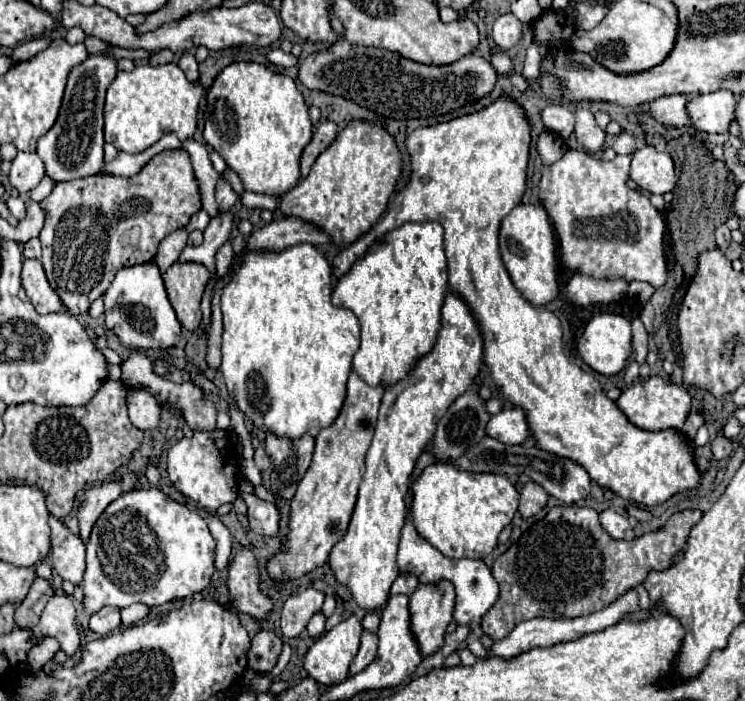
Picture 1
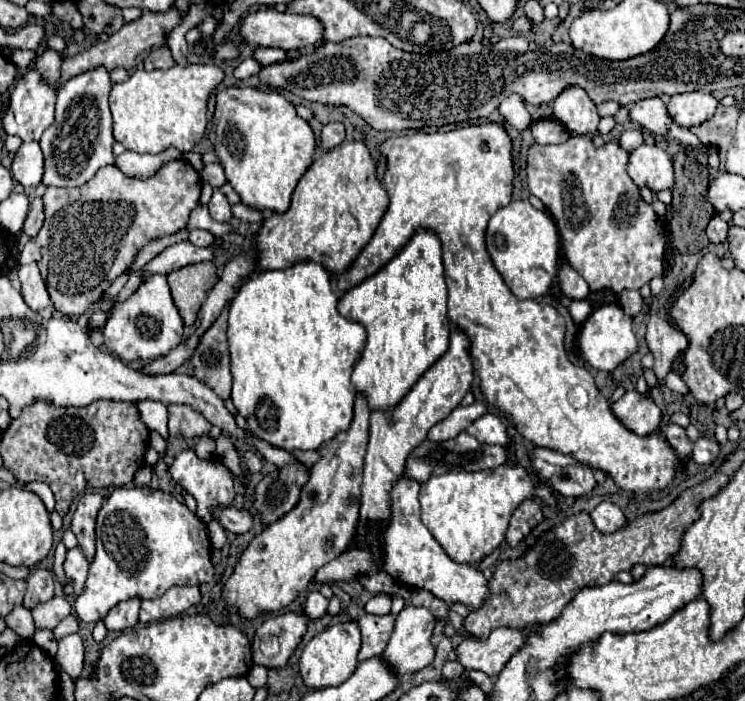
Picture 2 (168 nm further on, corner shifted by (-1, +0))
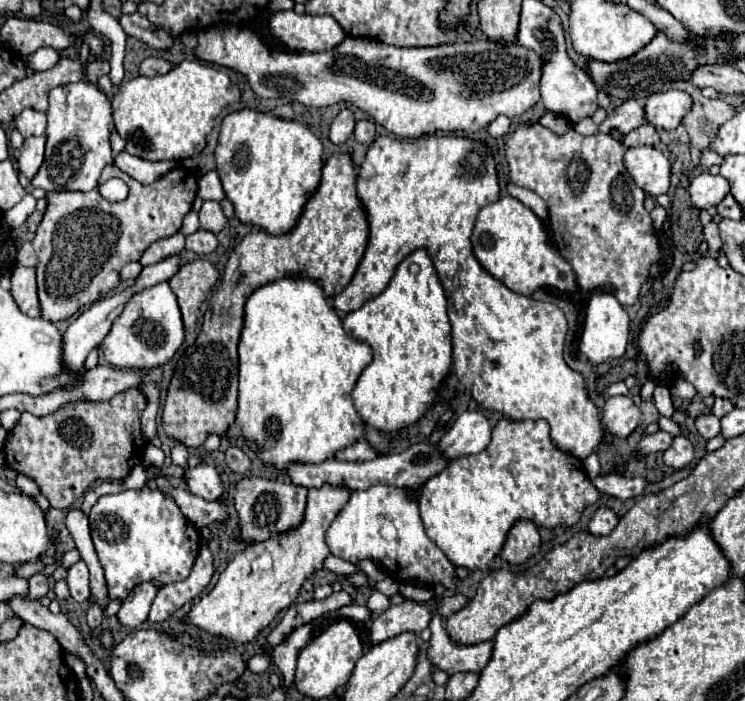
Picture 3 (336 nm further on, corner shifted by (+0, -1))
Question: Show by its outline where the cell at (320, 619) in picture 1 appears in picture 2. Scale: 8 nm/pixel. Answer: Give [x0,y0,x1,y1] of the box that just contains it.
[304,591,328,621]

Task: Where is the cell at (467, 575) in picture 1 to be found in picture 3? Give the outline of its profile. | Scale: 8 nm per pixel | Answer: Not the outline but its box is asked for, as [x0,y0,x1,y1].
[325,486,457,588]

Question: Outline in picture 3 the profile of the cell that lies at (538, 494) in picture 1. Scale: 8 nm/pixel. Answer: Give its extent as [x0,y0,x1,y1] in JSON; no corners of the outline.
[501,520,539,564]

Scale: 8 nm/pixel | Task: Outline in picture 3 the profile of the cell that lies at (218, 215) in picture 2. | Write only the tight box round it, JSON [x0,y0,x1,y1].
[199,200,227,234]

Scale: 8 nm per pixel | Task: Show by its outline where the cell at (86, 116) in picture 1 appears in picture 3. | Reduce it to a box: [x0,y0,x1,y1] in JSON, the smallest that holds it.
[31,82,113,192]

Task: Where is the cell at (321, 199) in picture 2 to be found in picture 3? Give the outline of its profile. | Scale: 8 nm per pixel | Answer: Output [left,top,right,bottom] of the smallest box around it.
[161,154,369,448]

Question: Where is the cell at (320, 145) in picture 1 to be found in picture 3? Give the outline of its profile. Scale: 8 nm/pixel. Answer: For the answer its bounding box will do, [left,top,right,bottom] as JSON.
[329,108,355,144]

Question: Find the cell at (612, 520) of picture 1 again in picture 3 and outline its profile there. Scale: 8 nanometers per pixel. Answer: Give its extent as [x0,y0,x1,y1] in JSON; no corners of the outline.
[587,506,617,536]

